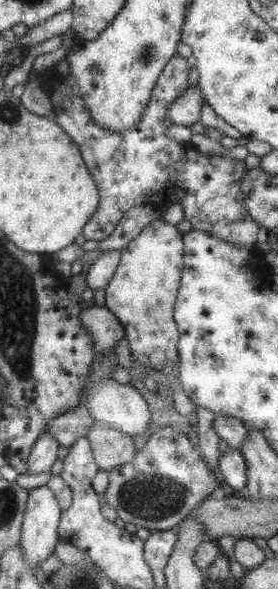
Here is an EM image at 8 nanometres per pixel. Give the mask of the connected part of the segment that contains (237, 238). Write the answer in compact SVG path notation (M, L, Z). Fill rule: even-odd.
M175 53L165 63L153 89L151 89L150 100L147 101L139 121L135 121L135 126L123 134L115 134L94 125L93 119L85 111L85 105L83 105L83 99L81 99L81 93L79 93L75 79L70 74L67 75L67 82L71 84L69 99L61 105L52 107L52 118L58 127L71 138L71 141L79 147L81 157L83 157L93 181L99 189L97 208L87 219L81 232L86 240L101 241L105 239L113 231L121 217L125 215L125 212L135 205L153 204L165 208L173 203L179 203L183 218L189 221L191 229L207 231L209 235L215 235L217 239L239 245L239 247L241 245L255 245L259 225L249 219L247 209L243 207L243 199L239 198L239 181L241 181L241 176L246 171L249 161L234 160L220 154L202 154L191 143L176 142L163 135L163 132L172 125L169 121L167 106L187 89L187 75L190 69L185 61L184 57Z

